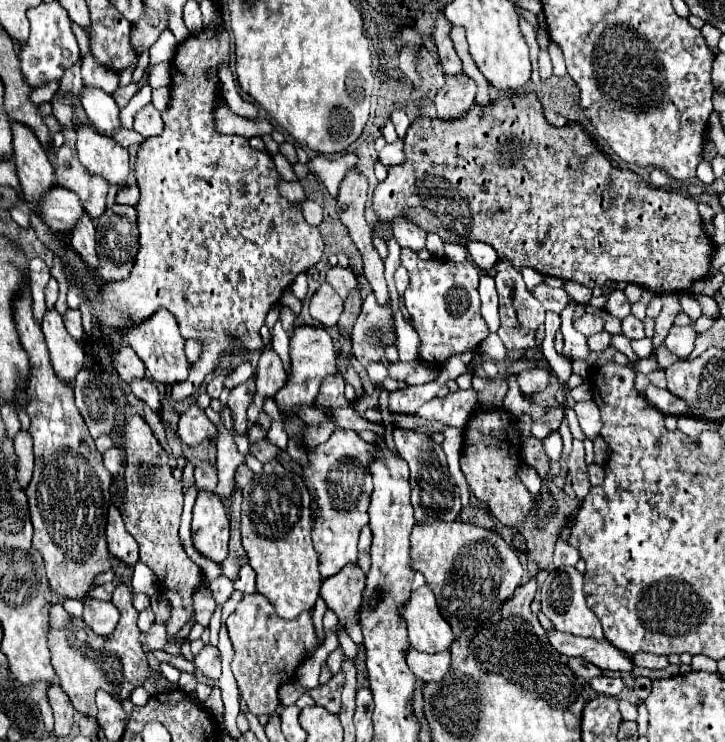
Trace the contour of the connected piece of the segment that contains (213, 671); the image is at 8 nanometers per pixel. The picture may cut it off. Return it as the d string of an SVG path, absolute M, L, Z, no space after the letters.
M204 646L200 654L194 658L194 666L204 672L208 678L220 678L220 652L216 646Z

